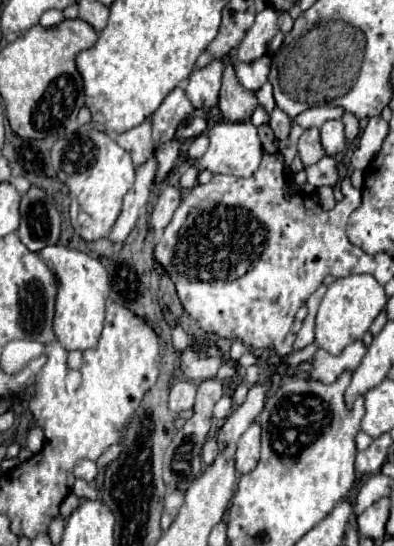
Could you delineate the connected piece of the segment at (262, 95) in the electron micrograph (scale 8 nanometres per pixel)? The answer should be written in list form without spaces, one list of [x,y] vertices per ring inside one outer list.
[[[266,83],[258,93],[256,93],[256,97],[258,97],[258,101],[260,101],[260,105],[266,109],[266,113],[270,115],[272,113],[272,109],[276,107],[276,103],[274,103],[274,97],[272,97],[272,85],[270,83]]]

